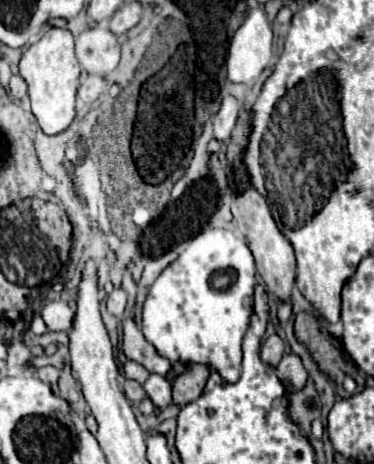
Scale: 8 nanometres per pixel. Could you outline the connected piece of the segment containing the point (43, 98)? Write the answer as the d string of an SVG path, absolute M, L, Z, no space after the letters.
M66 28L48 30L36 44L24 50L20 58L20 76L28 84L28 96L32 102L32 114L46 134L58 134L66 130L74 120L76 90L80 78L80 64L74 56L74 36Z

